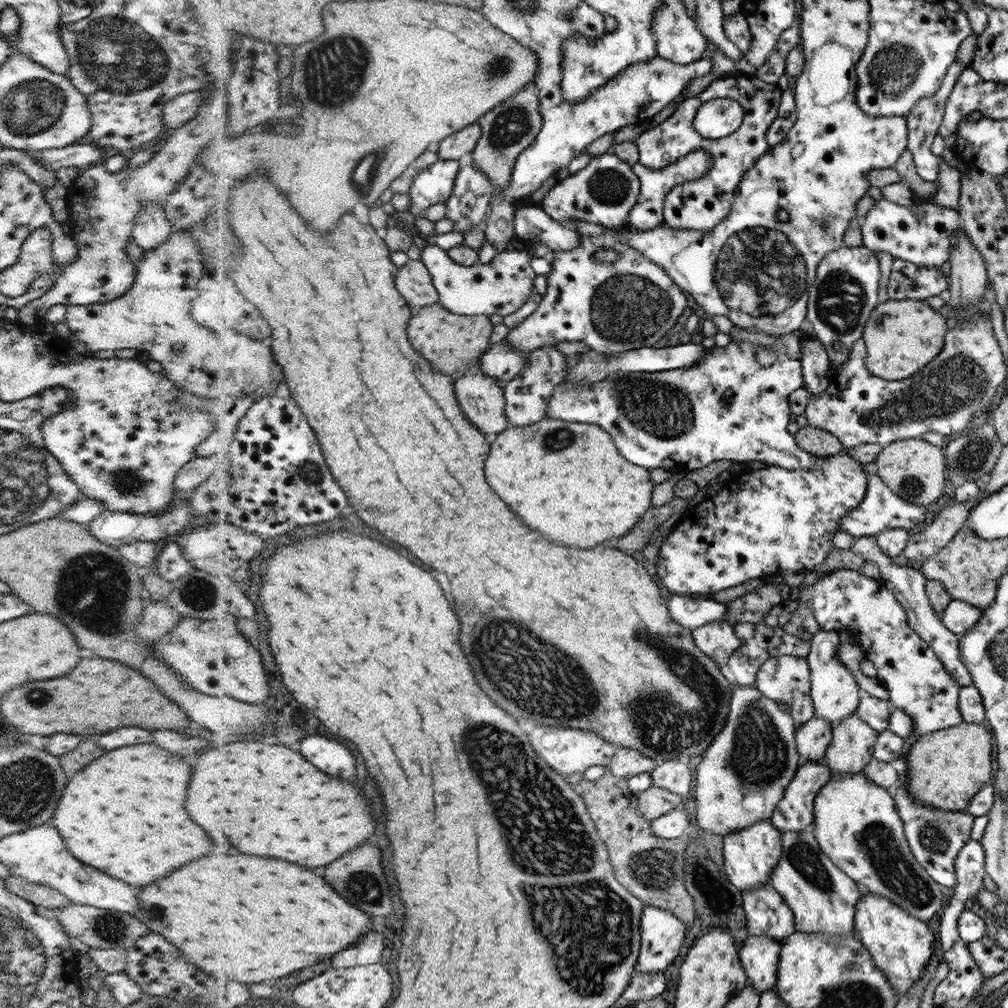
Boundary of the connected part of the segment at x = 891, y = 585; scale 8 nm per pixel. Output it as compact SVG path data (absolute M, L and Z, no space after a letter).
M860 536L856 537L854 545L850 549L852 552L859 554L865 561L878 563L881 579L885 583L887 589L891 589L904 609L907 611L907 616L910 618L910 625L937 653L939 659L950 671L951 675L959 681L961 687L972 685L972 677L966 665L962 662L960 654L959 640L960 636L948 630L940 620L937 612L932 609L930 600L927 598L925 591L927 578L916 568L907 565L900 567L892 563L891 557L886 556L882 549L877 544L875 536Z

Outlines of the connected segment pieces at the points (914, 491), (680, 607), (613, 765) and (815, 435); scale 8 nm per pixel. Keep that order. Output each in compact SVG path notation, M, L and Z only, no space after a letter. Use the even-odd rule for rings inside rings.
M922 438L898 440L886 445L878 454L873 469L894 494L912 504L932 505L945 494L947 456L944 456L942 447L932 445Z
M670 595L669 608L671 616L683 625L684 628L694 630L705 624L725 620L727 606L712 600L702 600L697 596Z
M618 747L615 758L611 760L608 771L615 777L628 780L633 776L654 771L658 761L644 756L639 749Z
M805 425L798 429L795 435L800 448L814 456L830 458L833 455L840 454L843 449L843 443L839 437L815 426Z

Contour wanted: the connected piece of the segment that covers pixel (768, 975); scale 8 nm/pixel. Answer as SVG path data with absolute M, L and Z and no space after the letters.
M749 935L741 944L740 960L746 970L748 985L764 991L774 990L782 945L768 936Z

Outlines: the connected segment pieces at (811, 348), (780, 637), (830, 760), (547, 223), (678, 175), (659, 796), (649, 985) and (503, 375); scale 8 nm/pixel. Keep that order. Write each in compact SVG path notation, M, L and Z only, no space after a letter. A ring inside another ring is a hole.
M814 337L804 342L802 360L804 388L809 394L822 394L830 386L831 360L827 350Z
M738 623L734 624L735 635L741 640L738 650L727 659L725 672L732 682L738 685L755 687L756 676L759 668L776 655L798 655L804 657L810 654L810 643L798 636L788 634L783 628L768 627L762 623Z
M856 712L833 727L834 738L828 745L825 759L825 763L831 768L832 775L841 777L863 772L873 757L874 745L879 733L856 715Z
M540 205L516 210L514 228L515 236L528 244L527 248L533 242L544 244L553 251L567 251L579 246L579 233L560 224Z
M700 149L698 151L692 151L691 154L680 158L676 163L672 163L670 166L658 170L645 167L641 162L633 164L632 168L635 169L636 176L640 177L643 186L642 194L639 196L635 206L632 207L630 218L626 220L626 225L642 232L660 226L664 219L663 207L666 204L668 192L675 186L682 185L684 182L702 178L711 170L712 160L712 155L709 152Z
M652 786L637 796L641 814L650 821L660 819L674 810L684 798L679 793L670 792L668 789Z
M639 971L631 978L631 982L626 991L623 992L621 999L623 1002L643 1002L652 1000L664 992L666 988L666 978L664 972L647 972L642 974Z
M500 341L479 359L477 371L496 378L501 385L512 381L527 367L528 354L516 352L508 342Z

